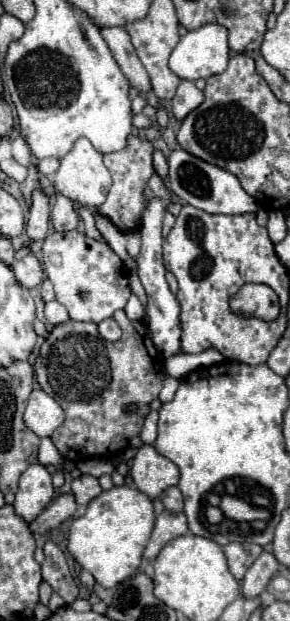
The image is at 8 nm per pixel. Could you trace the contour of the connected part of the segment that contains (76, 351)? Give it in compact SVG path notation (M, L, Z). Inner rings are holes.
M115 311L115 321L123 329L123 337L115 343L107 343L99 337L95 323L79 323L67 321L55 325L41 345L41 353L35 363L35 375L43 391L47 391L65 411L65 423L51 435L59 453L71 461L81 461L89 457L117 457L123 449L129 447L129 439L141 433L143 421L149 413L149 403L157 399L163 387L163 357L151 343L151 331L143 321L127 319L125 311ZM127 403L137 403L139 409L135 413L125 413L123 407Z

